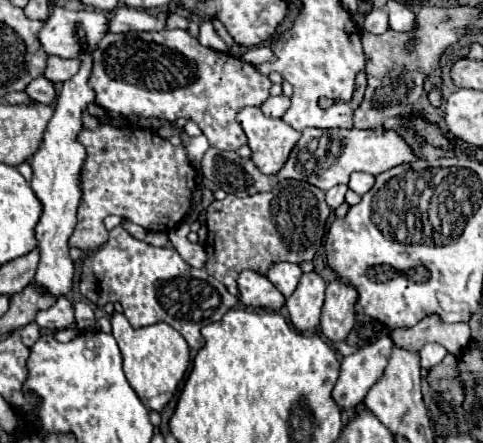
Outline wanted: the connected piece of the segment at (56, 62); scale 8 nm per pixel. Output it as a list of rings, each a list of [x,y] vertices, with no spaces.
[[[51,55],[47,61],[47,69],[45,69],[45,77],[53,83],[57,81],[69,81],[77,71],[79,71],[81,61],[79,59],[63,59],[57,55]]]

